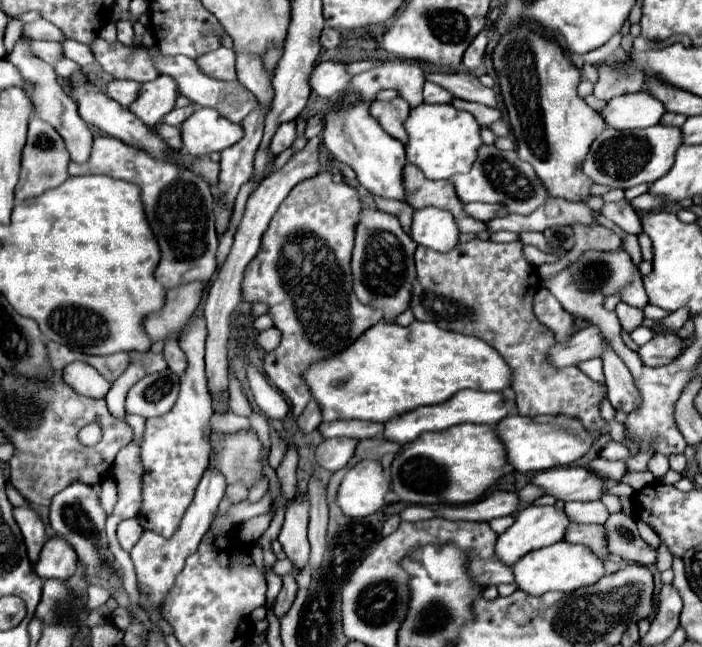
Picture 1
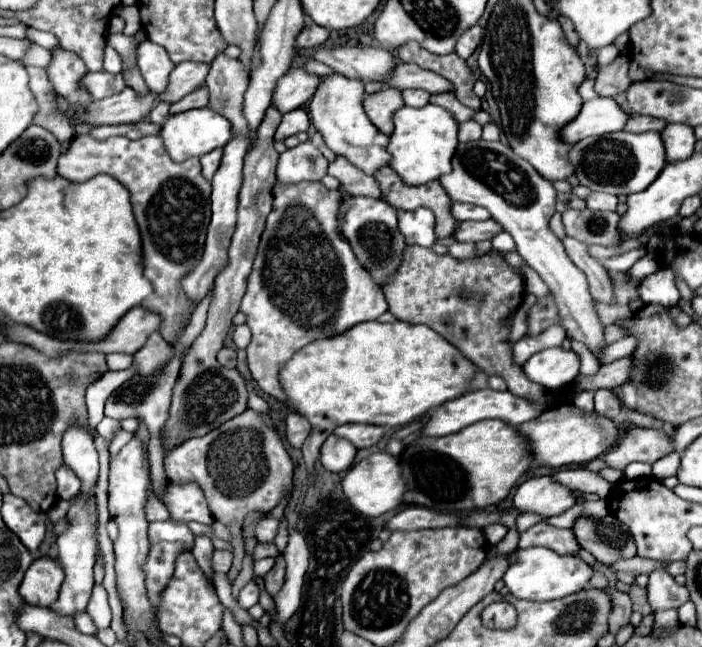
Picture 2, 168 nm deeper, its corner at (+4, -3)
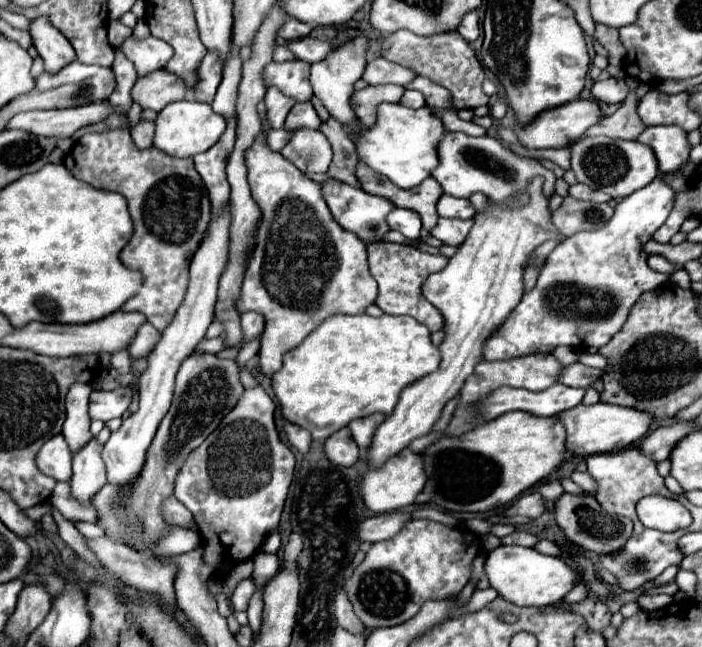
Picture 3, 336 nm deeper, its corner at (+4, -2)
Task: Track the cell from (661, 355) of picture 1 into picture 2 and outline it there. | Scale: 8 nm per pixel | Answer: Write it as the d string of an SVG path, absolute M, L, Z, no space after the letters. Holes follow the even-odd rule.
M624 357L624 359L618 359L614 363L608 363L608 365L602 365L600 371L594 375L594 377L582 377L578 375L574 385L580 387L582 391L596 391L596 389L614 389L614 387L620 387L624 385L624 381L628 381L632 373L632 357Z

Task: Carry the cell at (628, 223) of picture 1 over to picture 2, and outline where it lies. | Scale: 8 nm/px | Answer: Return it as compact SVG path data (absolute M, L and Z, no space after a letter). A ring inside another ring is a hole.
M592 193L586 199L586 205L588 209L594 209L594 211L616 211L618 197L608 195L608 193Z

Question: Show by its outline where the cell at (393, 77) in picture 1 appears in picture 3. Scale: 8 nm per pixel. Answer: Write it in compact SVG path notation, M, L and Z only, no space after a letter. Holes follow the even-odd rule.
M306 36L306 38L300 38L296 42L288 42L286 48L300 60L308 62L308 64L314 64L314 62L320 62L328 56L328 52L334 48L330 46L328 42L322 42L322 40L316 40L312 36Z

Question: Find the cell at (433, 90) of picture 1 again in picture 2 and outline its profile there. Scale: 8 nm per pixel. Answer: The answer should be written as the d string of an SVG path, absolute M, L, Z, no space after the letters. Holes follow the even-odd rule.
M404 89L402 97L408 107L424 107L430 103L430 93L424 89Z

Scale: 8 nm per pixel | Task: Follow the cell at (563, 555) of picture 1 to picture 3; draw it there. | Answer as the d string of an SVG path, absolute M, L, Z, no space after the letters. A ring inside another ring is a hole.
M498 546L496 550L488 552L486 558L486 574L490 578L490 586L508 602L516 606L532 606L544 608L550 604L560 602L576 584L576 570L570 568L558 556L544 556L534 548L524 546Z

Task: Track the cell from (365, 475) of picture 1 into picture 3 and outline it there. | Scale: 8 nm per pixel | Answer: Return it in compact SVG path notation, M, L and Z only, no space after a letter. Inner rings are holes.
M406 448L406 450L398 452L396 456L392 456L382 468L368 470L362 476L360 486L362 486L364 504L374 514L382 514L382 512L392 512L392 510L400 510L400 508L414 504L416 496L424 490L424 482L426 482L426 474L424 474L422 454L416 454L416 452Z

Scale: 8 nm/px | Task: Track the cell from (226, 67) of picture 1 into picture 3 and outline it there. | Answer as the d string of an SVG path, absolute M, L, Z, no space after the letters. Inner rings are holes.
M156 70L152 74L146 74L144 78L138 78L132 88L132 100L140 104L142 110L150 108L160 112L166 104L184 98L186 98L184 82L164 70Z

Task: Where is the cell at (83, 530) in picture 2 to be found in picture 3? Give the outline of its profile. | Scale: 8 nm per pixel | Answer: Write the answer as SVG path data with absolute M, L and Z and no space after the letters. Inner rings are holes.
M92 438L92 442L88 442L88 446L82 446L72 460L72 494L86 506L90 504L92 496L100 490L100 486L106 484L102 448L104 444Z

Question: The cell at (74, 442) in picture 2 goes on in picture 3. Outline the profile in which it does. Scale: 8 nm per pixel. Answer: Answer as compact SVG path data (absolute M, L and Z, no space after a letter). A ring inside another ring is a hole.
M74 382L66 396L66 422L64 422L64 438L72 452L80 450L84 444L90 442L90 416L88 416L88 398L92 392L92 384Z

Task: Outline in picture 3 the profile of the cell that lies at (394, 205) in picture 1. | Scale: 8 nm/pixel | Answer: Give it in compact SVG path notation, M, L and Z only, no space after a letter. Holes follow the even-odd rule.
M328 118L320 130L326 134L326 138L330 140L332 144L332 150L334 150L334 160L330 164L330 170L328 174L340 182L346 182L350 186L356 186L356 174L354 174L354 168L356 168L356 146L354 142L348 138L344 126L336 120L336 118Z

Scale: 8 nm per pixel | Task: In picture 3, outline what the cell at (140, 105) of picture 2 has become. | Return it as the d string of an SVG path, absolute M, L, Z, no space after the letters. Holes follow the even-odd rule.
M94 102L80 108L68 110L32 110L20 112L8 122L10 128L28 130L48 138L70 138L78 128L104 120L114 108L108 102Z

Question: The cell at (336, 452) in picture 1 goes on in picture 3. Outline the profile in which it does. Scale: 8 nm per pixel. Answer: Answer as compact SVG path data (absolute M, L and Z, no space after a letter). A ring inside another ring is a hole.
M348 428L338 430L324 442L326 456L336 466L352 466L358 460L358 446Z

